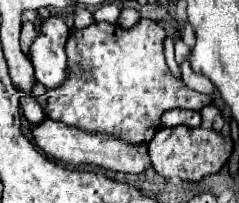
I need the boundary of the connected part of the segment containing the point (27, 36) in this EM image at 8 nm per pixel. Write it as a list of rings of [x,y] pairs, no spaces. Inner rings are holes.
[[[24,22],[22,24],[22,52],[26,54],[26,56],[30,56],[30,46],[32,46],[32,42],[38,38],[38,30],[34,28],[34,24],[32,22]]]

